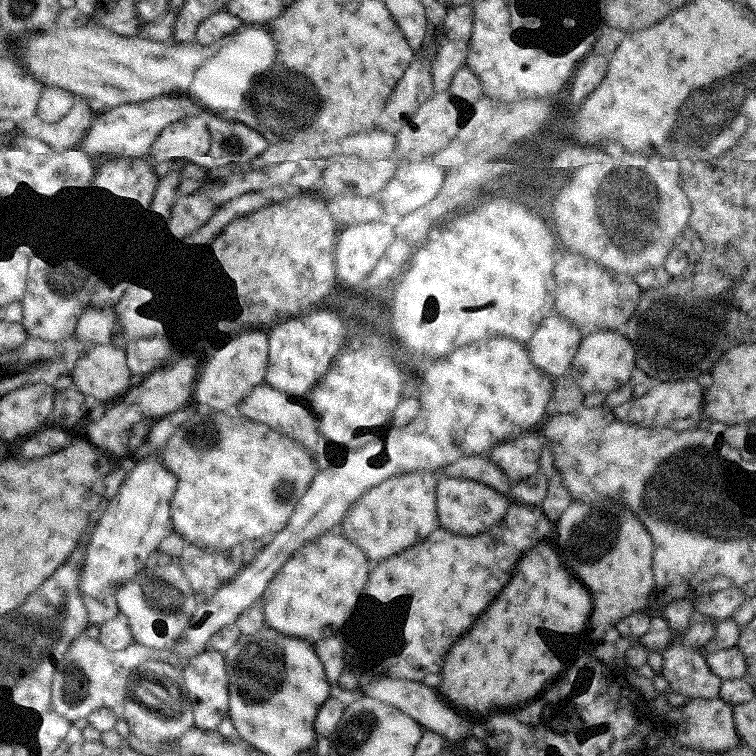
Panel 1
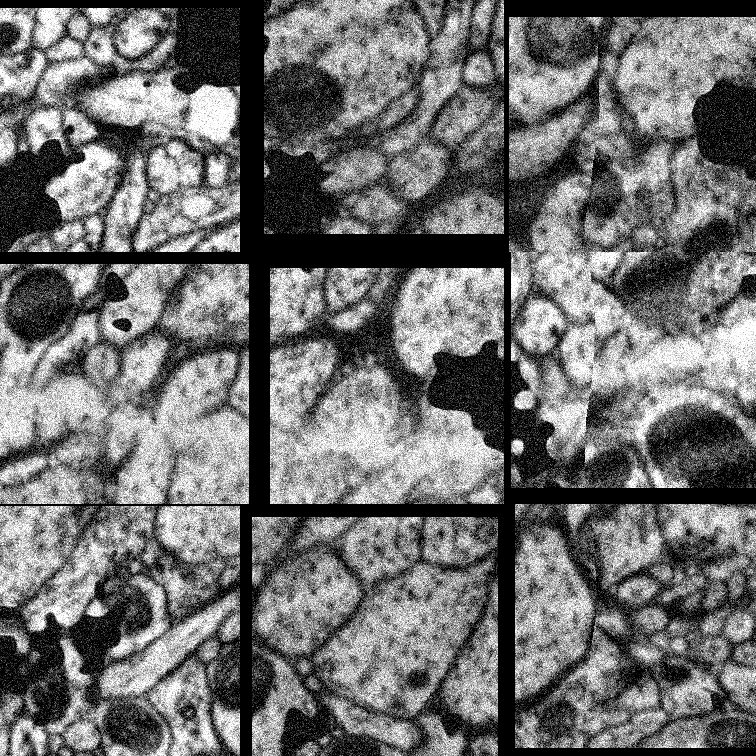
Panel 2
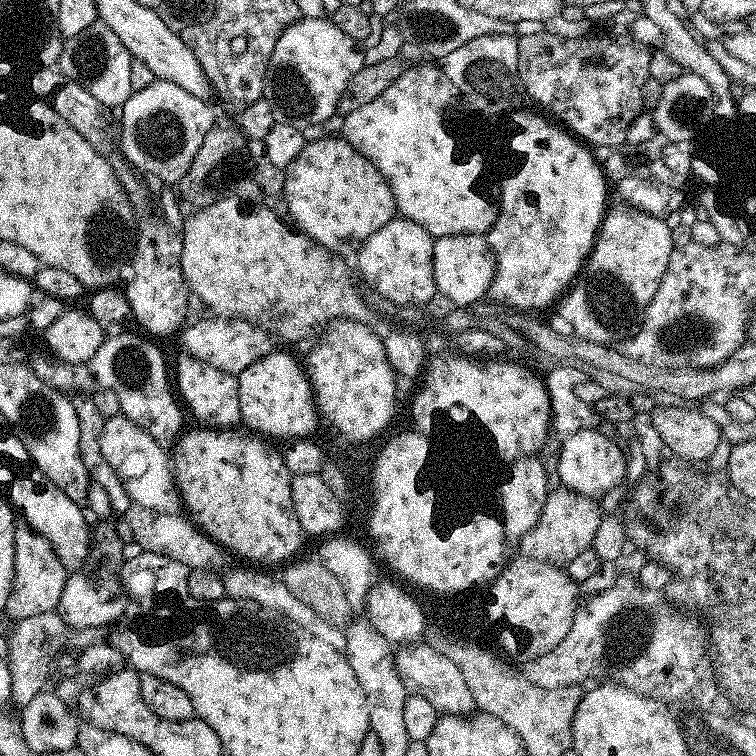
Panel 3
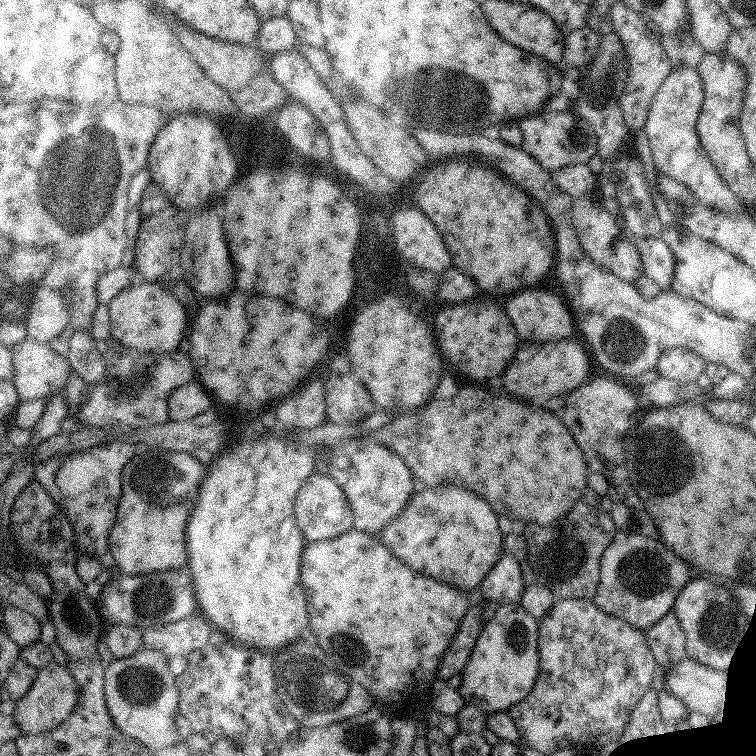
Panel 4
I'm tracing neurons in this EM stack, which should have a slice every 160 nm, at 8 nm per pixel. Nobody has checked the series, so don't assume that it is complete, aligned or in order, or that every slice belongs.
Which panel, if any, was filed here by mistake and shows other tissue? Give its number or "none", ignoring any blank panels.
none

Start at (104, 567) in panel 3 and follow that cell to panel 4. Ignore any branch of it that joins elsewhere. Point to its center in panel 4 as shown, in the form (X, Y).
(647, 66)

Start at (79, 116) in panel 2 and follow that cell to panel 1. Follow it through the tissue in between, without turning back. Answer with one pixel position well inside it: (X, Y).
(63, 137)

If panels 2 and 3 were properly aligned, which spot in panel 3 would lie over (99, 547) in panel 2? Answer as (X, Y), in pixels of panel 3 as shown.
(132, 184)

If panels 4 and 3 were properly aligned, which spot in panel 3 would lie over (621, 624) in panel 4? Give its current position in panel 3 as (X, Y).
(182, 92)

